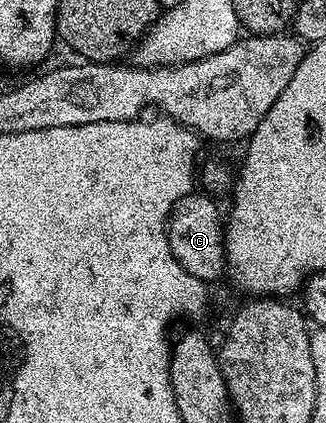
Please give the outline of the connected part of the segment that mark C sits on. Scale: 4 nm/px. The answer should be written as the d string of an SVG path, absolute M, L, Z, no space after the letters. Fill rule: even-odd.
M193 193L182 197L168 215L168 250L182 265L186 273L212 285L215 279L225 278L226 256L224 253L225 220L220 207L208 193ZM200 194L200 195L199 195Z

